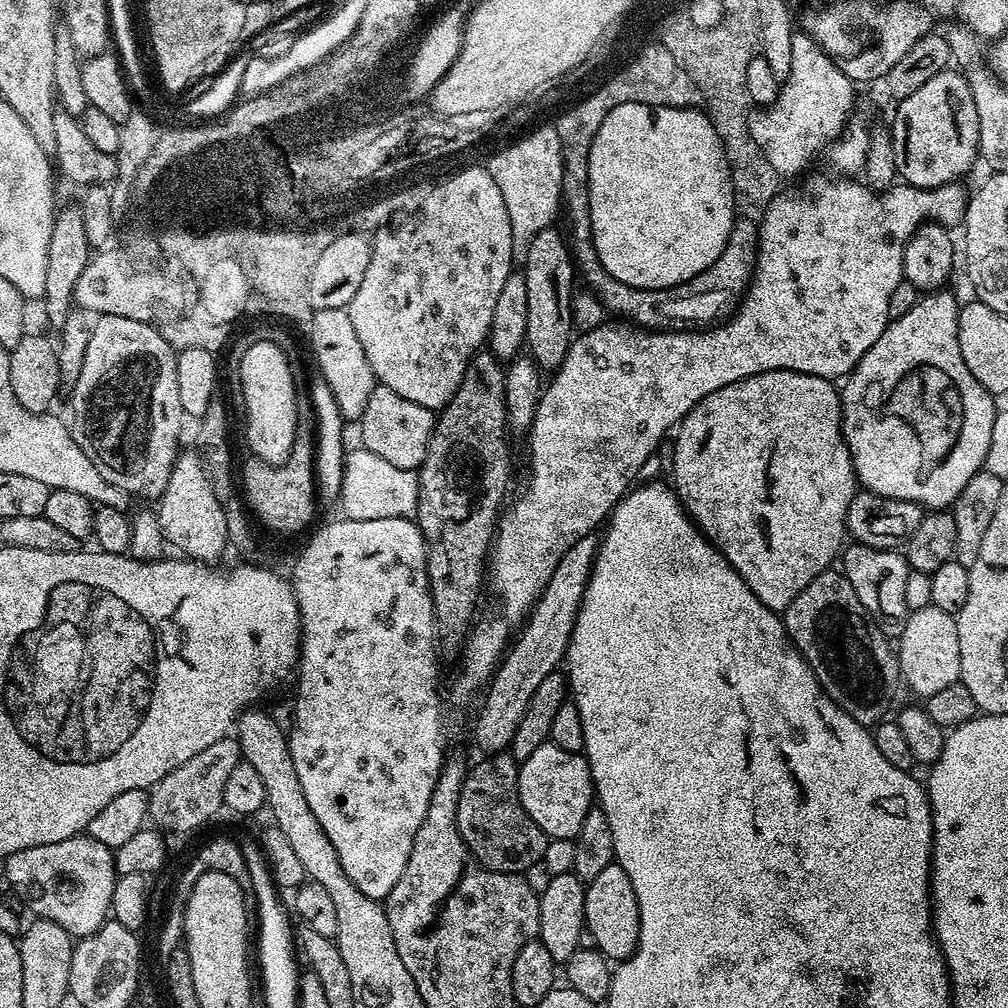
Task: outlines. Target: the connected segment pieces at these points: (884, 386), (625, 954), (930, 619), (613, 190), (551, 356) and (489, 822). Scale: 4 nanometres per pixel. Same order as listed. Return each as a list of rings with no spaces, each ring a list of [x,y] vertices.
[[[948,290],[930,292],[921,295],[920,301],[910,310],[910,314],[902,314],[902,318],[891,321],[882,330],[878,342],[866,350],[866,354],[858,361],[856,367],[848,373],[842,384],[840,392],[840,428],[844,432],[844,441],[852,455],[852,465],[856,471],[856,479],[861,489],[873,492],[886,498],[898,498],[906,502],[919,504],[925,510],[944,510],[951,506],[962,494],[966,482],[974,478],[984,466],[986,450],[990,450],[990,430],[994,430],[994,418],[998,411],[993,393],[988,392],[970,374],[970,366],[966,366],[966,358],[962,358],[962,350],[958,346],[958,318],[960,317],[961,305],[956,304],[954,297]]]
[[[613,863],[598,874],[598,878],[587,881],[586,910],[584,922],[595,935],[596,948],[612,962],[627,960],[636,953],[638,934],[640,933],[640,915],[638,914],[638,898],[634,894],[634,886],[630,886],[630,878],[626,878],[626,870]]]
[[[931,606],[908,614],[906,630],[898,637],[898,663],[903,683],[908,683],[920,698],[938,694],[938,690],[959,681],[960,660],[956,619],[953,613]]]
[[[625,102],[622,106],[614,107],[602,122],[602,126],[598,127],[598,132],[594,134],[593,145],[590,146],[589,156],[589,202],[590,202],[590,222],[593,226],[593,244],[597,248],[597,256],[600,259],[602,266],[614,278],[627,286],[634,288],[670,288],[678,286],[680,283],[686,282],[690,278],[694,278],[696,274],[701,274],[702,270],[706,270],[708,266],[722,253],[722,248],[726,246],[727,236],[731,232],[732,221],[734,219],[734,209],[732,201],[732,184],[731,184],[731,171],[728,169],[728,162],[726,154],[724,153],[723,143],[719,140],[718,131],[712,125],[712,120],[707,112],[701,110],[699,107],[691,108],[671,108],[669,105],[658,105],[652,107],[650,105],[643,105],[642,102]]]
[[[547,228],[533,235],[522,261],[522,275],[526,282],[527,324],[525,345],[529,355],[543,371],[554,372],[568,352],[574,332],[571,323],[571,297],[576,269],[565,237]]]
[[[511,751],[485,755],[467,769],[458,794],[456,825],[468,851],[484,868],[505,874],[523,874],[534,863],[543,861],[549,837],[526,814],[518,794],[520,769]]]

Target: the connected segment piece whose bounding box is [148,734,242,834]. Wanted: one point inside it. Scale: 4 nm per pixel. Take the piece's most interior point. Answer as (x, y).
(188, 796)

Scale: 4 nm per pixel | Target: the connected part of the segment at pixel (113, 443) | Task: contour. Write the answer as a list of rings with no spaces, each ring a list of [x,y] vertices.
[[[101,315],[87,343],[81,373],[70,387],[74,442],[82,446],[82,454],[94,462],[98,474],[114,486],[126,490],[133,498],[145,496],[148,502],[159,501],[166,490],[170,470],[174,466],[180,444],[180,431],[186,417],[178,398],[177,353],[168,344],[163,331],[151,323],[130,317]]]

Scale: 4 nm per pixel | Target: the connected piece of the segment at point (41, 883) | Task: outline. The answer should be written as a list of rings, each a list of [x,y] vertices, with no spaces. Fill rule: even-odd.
[[[87,834],[71,836],[62,842],[50,842],[50,846],[30,846],[30,850],[18,850],[3,861],[2,868],[8,875],[8,884],[15,895],[24,903],[25,909],[33,917],[58,922],[62,930],[69,932],[73,938],[89,936],[97,932],[109,919],[114,898],[117,872],[113,849],[102,846],[94,837]]]

